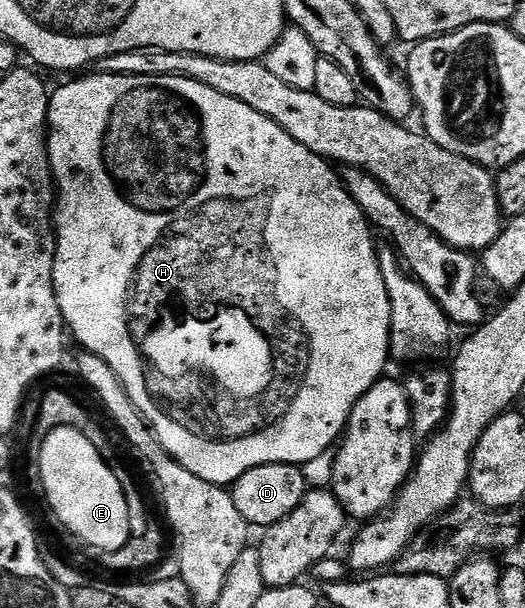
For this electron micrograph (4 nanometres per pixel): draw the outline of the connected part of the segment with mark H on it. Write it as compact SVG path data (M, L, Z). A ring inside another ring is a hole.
M93 74L83 80L74 80L63 88L53 89L50 97L50 114L48 117L48 135L46 149L50 151L50 168L54 171L56 189L56 211L54 214L54 231L58 237L56 258L54 259L54 289L62 318L71 337L82 343L87 352L96 354L112 366L116 378L124 386L128 398L137 406L138 413L150 425L164 451L176 462L180 462L192 474L204 478L204 482L212 482L223 486L233 485L245 472L256 466L265 464L307 464L316 454L324 454L324 450L334 448L336 441L345 433L352 410L356 402L370 387L383 379L386 360L390 354L390 304L388 291L385 290L384 277L381 273L377 256L376 236L366 215L356 206L352 194L342 184L342 177L332 167L331 161L322 159L315 152L308 151L292 134L288 134L272 118L264 118L264 114L256 114L252 106L244 106L244 102L236 102L236 98L228 98L228 94L220 94L220 90L212 90L212 86L204 86L195 80L183 76L165 76L164 78L144 78L143 76L113 76L112 74Z

